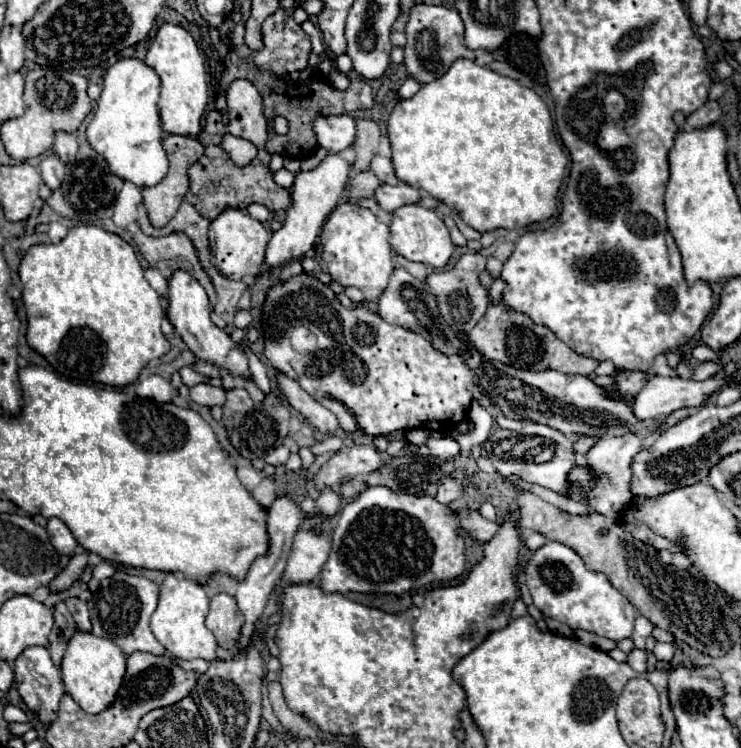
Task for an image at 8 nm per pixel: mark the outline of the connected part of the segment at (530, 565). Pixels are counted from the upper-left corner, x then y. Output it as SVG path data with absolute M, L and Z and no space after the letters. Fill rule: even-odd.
M547 542L541 546L527 562L525 578L533 604L549 618L555 618L573 630L589 630L615 642L631 636L633 620L639 616L635 606L611 586L605 574L587 570L581 556L569 546L559 542Z

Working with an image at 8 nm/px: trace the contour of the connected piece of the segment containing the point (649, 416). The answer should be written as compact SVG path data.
M723 370L705 382L655 376L633 400L633 414L637 420L659 420L675 408L699 408L713 392L725 386Z

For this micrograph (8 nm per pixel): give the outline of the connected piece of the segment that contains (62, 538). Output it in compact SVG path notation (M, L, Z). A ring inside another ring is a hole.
M49 518L47 522L47 534L51 538L51 544L55 546L55 550L59 554L73 554L75 546L77 546L77 540L73 538L71 530L65 526L65 522L61 522L59 518Z

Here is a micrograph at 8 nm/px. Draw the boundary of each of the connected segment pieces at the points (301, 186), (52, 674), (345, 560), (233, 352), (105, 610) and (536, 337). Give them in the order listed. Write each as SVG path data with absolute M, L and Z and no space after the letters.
M327 154L327 158L315 170L295 174L295 182L291 188L291 208L287 212L283 228L273 232L267 244L265 264L269 268L279 268L293 260L301 260L313 248L327 216L343 196L347 180L349 180L349 164L339 154Z
M33 646L33 648L25 648L17 660L13 662L13 670L15 670L15 682L17 682L17 690L23 698L23 702L27 704L27 708L37 716L37 720L49 728L57 714L59 714L59 702L65 694L65 686L63 686L63 678L61 678L61 670L59 666L53 664L47 648L43 646Z
M369 486L337 516L337 526L331 532L333 548L321 570L319 588L323 592L339 594L373 592L403 596L405 592L417 592L435 582L453 580L465 570L465 542L459 536L459 528L461 522L457 514L447 504L441 504L435 496L413 496L405 492L399 494L385 486Z
M175 270L167 280L167 318L175 326L181 340L187 344L187 348L201 360L213 362L221 368L227 368L233 376L245 376L251 378L247 368L247 358L241 348L241 344L235 344L229 334L225 334L221 328L217 328L209 318L209 300L203 290L203 286L187 272L187 270Z
M115 572L111 578L101 580L99 590L87 602L91 612L93 634L113 640L129 656L133 652L149 652L163 656L165 650L153 636L149 628L149 618L159 602L159 586L145 576L129 576L125 572Z
M501 302L499 306L489 306L483 318L477 322L477 326L469 334L471 346L475 346L485 358L499 360L503 364L509 364L513 368L523 370L559 370L563 374L593 374L597 360L585 358L575 354L567 344L555 338L555 334L549 328L543 328L535 324L533 320L527 320L527 316L519 312L507 310L507 306Z

